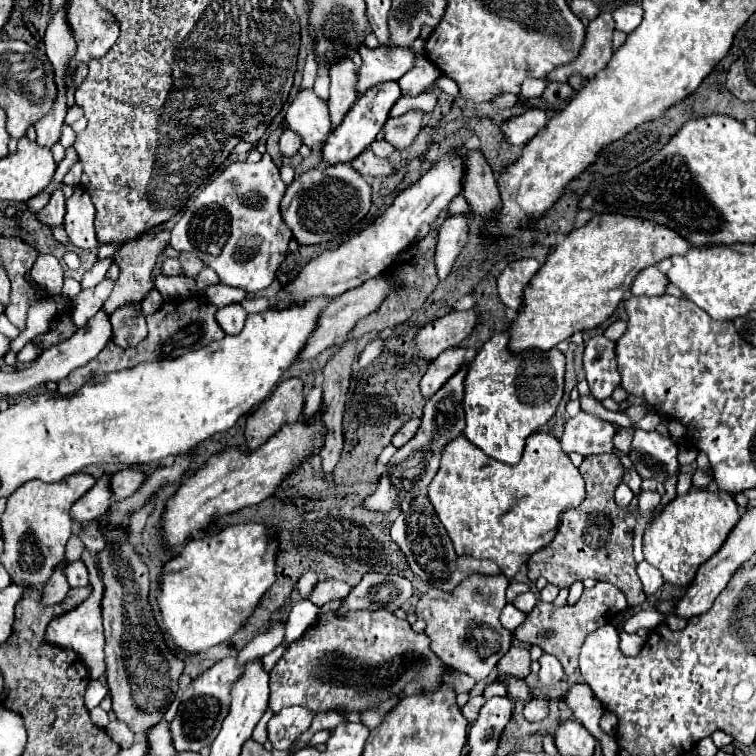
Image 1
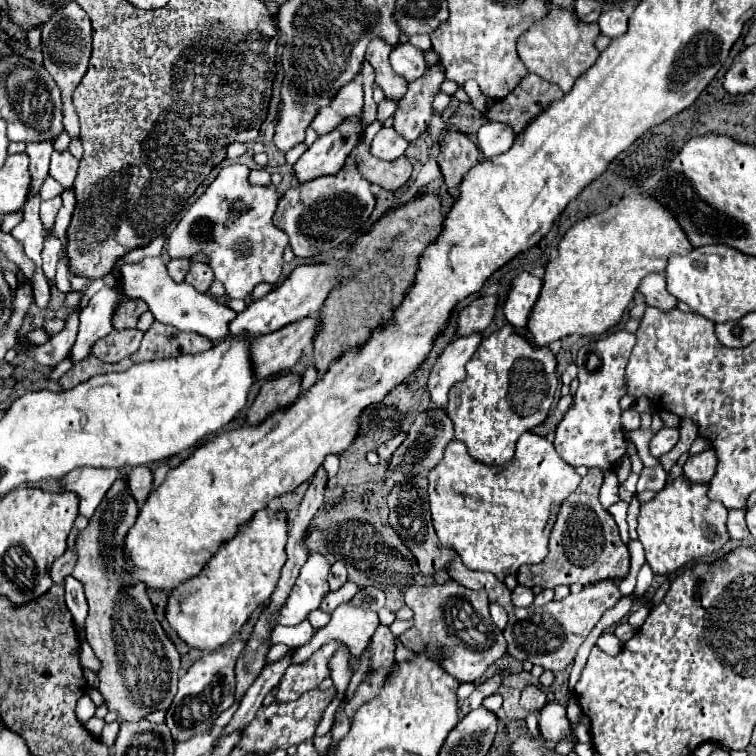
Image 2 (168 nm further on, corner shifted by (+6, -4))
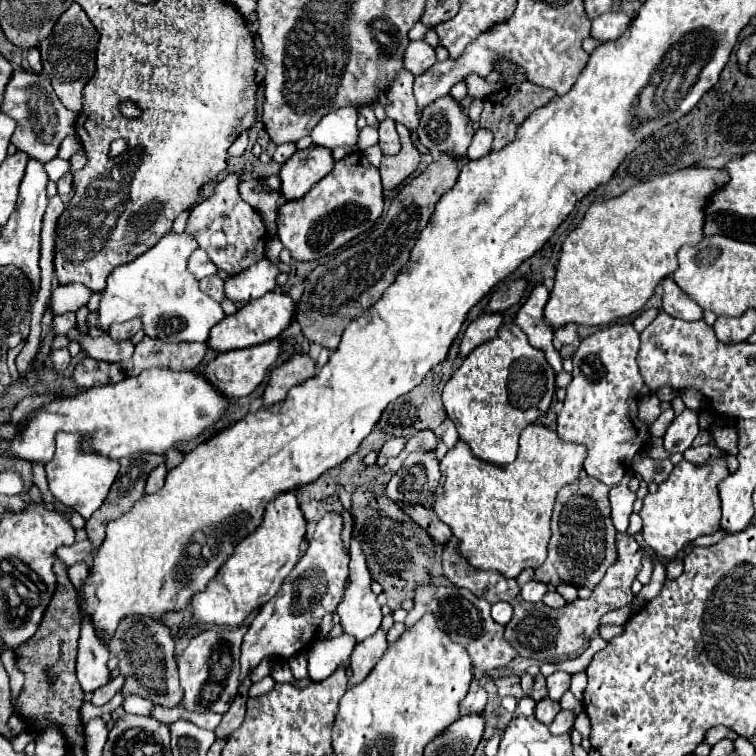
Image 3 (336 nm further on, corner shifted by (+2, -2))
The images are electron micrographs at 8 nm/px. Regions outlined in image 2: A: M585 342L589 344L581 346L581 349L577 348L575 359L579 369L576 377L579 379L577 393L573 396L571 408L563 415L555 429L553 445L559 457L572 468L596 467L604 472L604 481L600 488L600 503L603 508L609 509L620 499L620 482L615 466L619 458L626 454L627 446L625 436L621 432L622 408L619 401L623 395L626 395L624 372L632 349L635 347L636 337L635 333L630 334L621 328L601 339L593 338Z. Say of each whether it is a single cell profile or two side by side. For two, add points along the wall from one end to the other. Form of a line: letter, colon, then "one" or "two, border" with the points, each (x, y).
A: one

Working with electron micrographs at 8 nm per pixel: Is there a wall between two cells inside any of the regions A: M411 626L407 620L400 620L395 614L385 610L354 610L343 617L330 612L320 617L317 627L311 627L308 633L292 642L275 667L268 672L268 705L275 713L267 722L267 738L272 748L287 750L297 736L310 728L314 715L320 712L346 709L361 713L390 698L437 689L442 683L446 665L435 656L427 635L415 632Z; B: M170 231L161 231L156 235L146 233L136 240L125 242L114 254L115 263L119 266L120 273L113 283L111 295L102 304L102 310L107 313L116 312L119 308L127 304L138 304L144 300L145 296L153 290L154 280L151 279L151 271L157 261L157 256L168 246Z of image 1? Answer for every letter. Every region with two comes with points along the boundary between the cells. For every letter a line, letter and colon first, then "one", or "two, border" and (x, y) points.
A: two, border (274, 712), (285, 706), (300, 705), (307, 707), (314, 714)
B: one

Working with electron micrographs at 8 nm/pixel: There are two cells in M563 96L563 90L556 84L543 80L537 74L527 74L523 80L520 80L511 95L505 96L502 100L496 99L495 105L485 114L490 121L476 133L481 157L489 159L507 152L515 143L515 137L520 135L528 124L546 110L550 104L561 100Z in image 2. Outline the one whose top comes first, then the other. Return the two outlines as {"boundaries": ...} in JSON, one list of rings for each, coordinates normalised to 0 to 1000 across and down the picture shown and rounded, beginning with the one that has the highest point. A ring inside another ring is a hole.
{"boundaries":[[[[700,97],[688,106],[676,126],[664,132],[656,131],[655,139],[642,153],[648,160],[673,164],[688,179],[702,160],[745,127],[745,119],[739,114],[718,106],[710,98]]],[[[647,160],[630,176],[636,208],[647,210],[667,204],[676,197],[684,179],[673,164]]]]}

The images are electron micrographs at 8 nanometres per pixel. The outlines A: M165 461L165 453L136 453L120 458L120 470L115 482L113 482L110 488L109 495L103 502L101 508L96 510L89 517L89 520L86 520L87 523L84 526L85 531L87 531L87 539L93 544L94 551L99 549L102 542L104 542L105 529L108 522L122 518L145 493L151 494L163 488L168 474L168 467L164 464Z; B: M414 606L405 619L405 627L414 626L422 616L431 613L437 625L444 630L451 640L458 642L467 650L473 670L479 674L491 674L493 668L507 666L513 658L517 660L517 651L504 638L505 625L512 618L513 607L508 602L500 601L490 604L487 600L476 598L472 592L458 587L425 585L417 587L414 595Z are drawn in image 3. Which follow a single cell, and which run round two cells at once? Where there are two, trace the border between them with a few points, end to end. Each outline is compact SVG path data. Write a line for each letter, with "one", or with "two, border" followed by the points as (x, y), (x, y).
A: two, border (163, 463), (159, 463), (146, 477), (145, 492)
B: two, border (492, 605), (490, 608), (491, 616), (504, 625)

